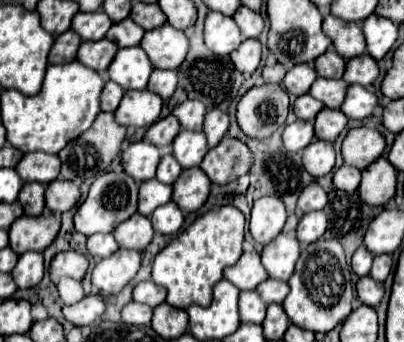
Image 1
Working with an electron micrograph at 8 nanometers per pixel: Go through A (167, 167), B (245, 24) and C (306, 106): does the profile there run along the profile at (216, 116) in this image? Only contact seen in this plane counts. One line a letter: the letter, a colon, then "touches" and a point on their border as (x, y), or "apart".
A: apart
B: apart
C: apart

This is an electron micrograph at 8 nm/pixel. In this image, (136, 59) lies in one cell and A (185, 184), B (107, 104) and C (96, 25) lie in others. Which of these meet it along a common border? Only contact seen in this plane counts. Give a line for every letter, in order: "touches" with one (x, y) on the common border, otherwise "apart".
A: apart
B: touches (117, 83)
C: apart

